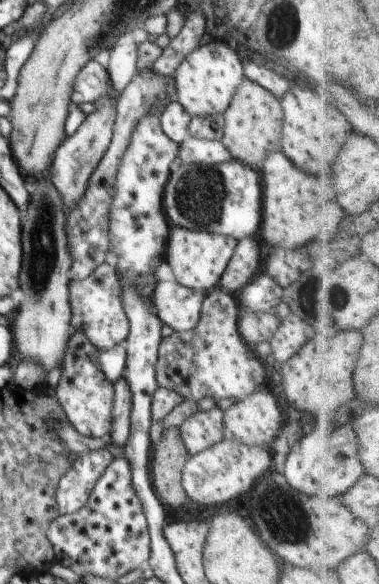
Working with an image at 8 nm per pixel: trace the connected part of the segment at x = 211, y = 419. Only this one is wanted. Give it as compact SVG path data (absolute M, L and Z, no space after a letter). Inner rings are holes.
M218 406L210 411L197 411L178 427L190 456L224 439L223 412Z

